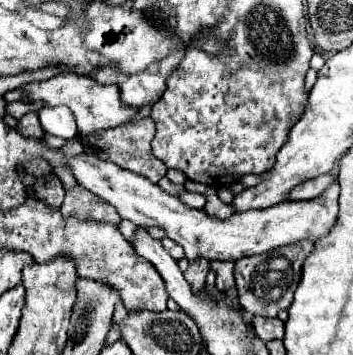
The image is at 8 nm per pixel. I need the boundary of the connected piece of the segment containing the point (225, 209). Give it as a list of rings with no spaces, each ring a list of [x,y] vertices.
[[[188,180],[188,186],[190,186],[190,190],[194,190],[194,192],[204,192],[204,196],[206,196],[206,200],[208,200],[206,206],[204,206],[204,210],[206,210],[208,214],[212,214],[212,216],[216,216],[216,218],[222,218],[222,220],[234,214],[232,204],[220,202],[220,198],[216,196],[216,190],[212,190],[210,186],[196,184],[196,182],[192,182],[192,180]]]

